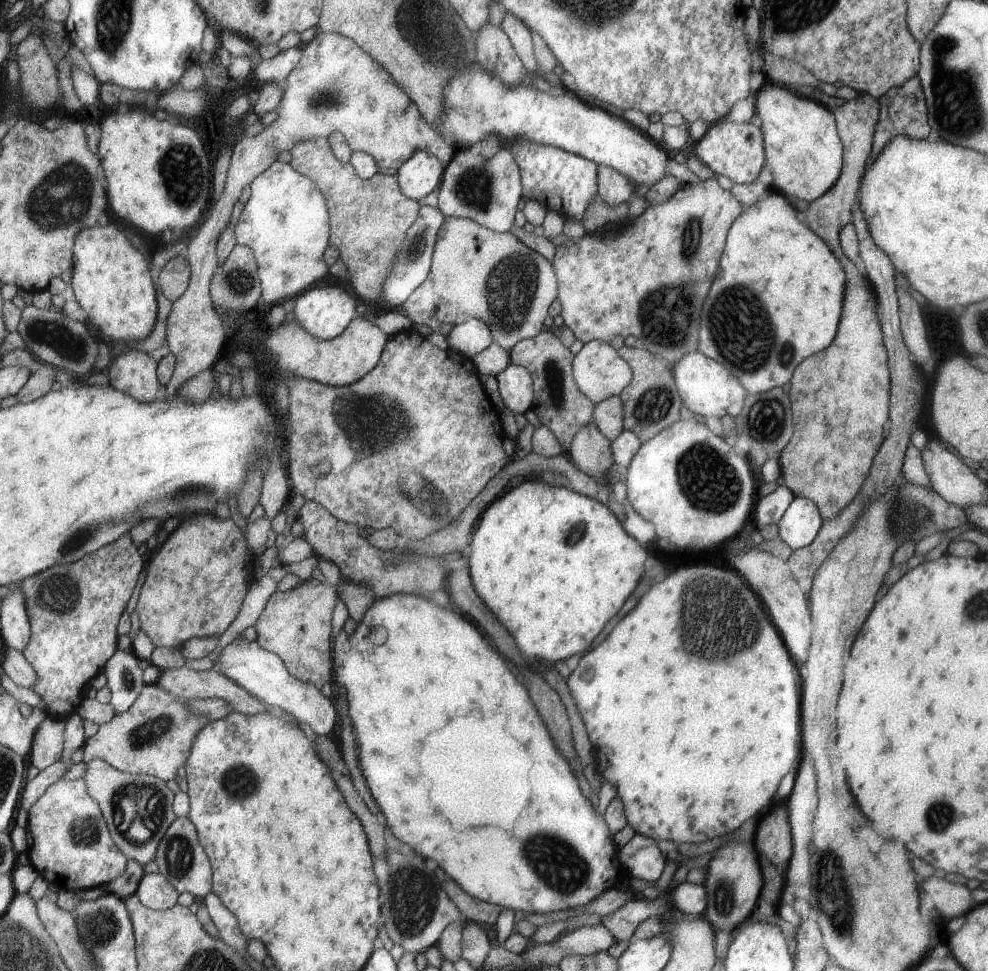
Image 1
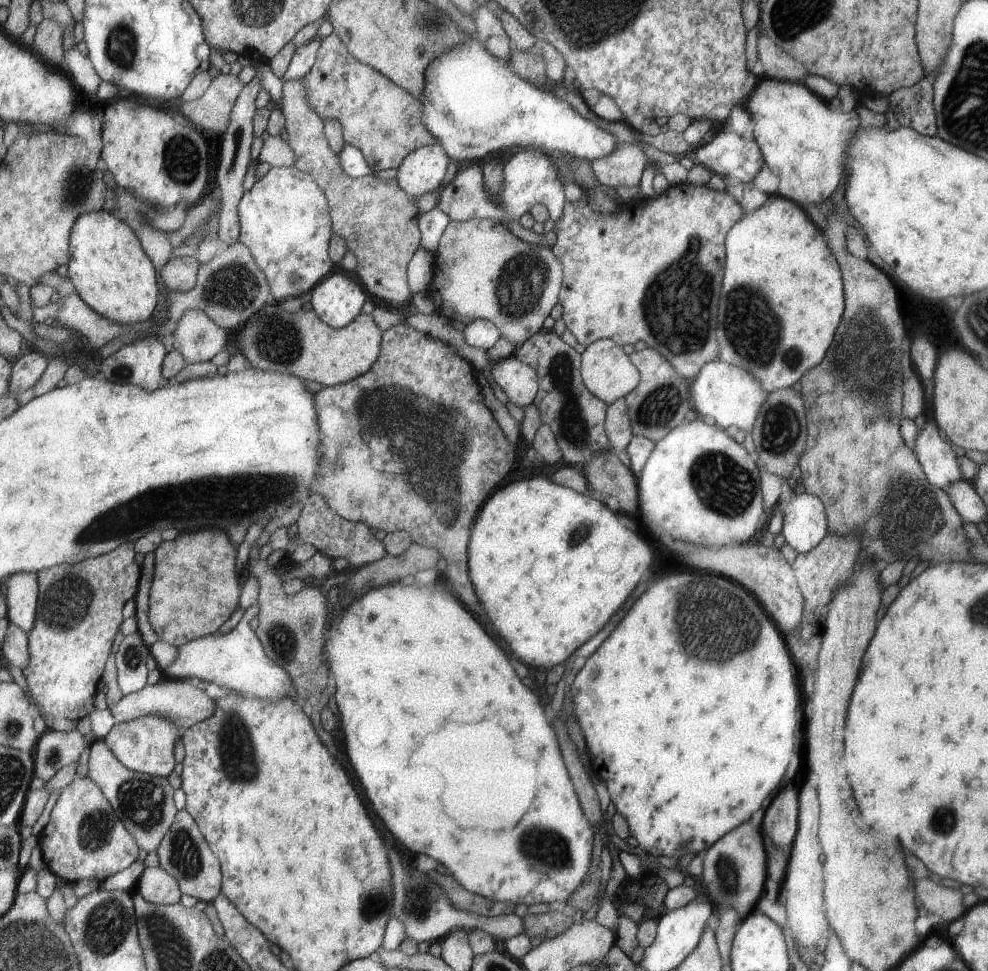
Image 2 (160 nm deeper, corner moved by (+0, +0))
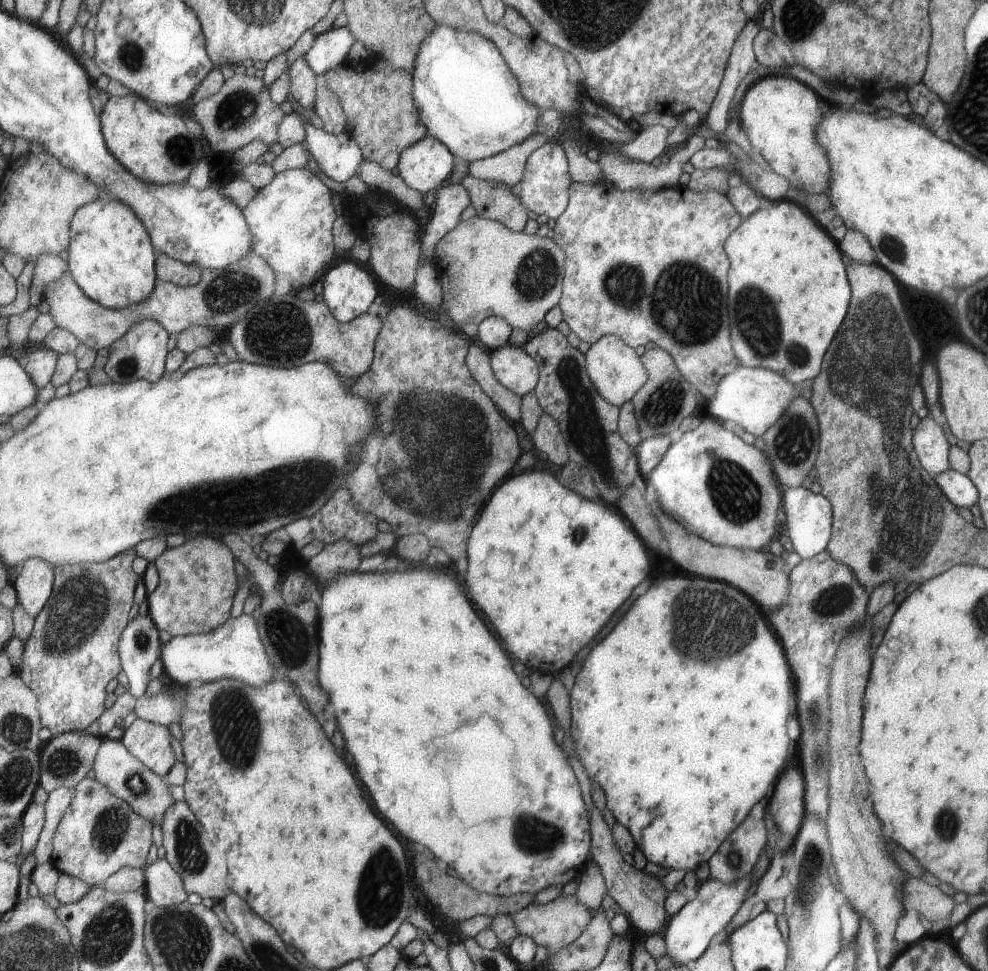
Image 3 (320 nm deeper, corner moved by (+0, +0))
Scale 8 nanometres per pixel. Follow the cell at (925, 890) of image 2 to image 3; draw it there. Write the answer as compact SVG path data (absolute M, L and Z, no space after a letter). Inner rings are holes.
M906 877L903 904L906 910L915 910L930 922L947 919L955 904L951 896L946 896L935 886L921 878Z

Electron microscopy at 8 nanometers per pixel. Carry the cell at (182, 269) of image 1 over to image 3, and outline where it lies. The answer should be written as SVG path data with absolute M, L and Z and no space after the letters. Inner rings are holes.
M162 252L158 256L156 273L159 281L183 287L197 286L202 280L202 269L197 264L175 260Z

